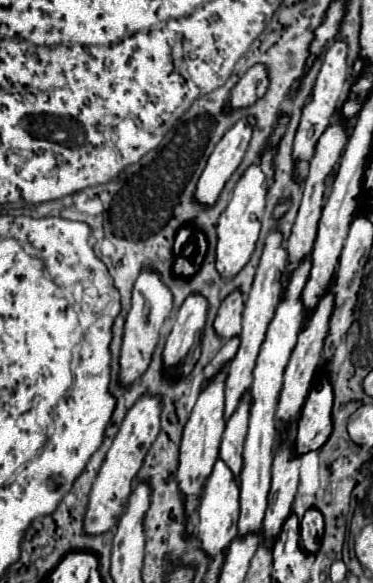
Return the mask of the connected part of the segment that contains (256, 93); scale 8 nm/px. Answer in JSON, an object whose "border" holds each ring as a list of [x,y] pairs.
{"border":[[[258,63],[254,67],[250,67],[242,79],[236,83],[236,87],[232,89],[232,97],[228,103],[228,109],[240,109],[240,107],[248,107],[252,103],[256,103],[268,89],[268,69],[266,65]]]}

